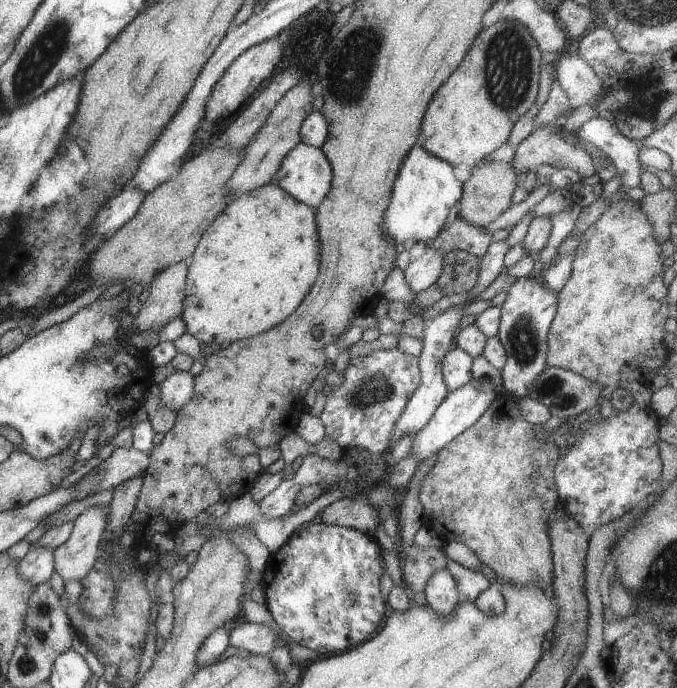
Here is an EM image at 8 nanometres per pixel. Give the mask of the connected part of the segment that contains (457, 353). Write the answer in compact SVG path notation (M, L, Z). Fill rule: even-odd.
M454 346L443 360L443 377L449 388L448 392L452 392L458 387L464 386L472 376L473 356L462 350L458 346Z

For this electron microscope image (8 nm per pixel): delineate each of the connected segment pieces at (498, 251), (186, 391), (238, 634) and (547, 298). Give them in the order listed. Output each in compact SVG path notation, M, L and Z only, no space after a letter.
M500 239L499 241L492 242L488 247L486 254L481 257L481 273L478 277L477 283L473 286L472 292L475 297L476 294L480 294L490 284L496 280L504 265L504 256L508 254L510 246L507 243L507 239Z
M177 371L154 386L153 393L158 396L161 405L178 412L190 400L194 387L195 378L190 371Z
M245 622L229 632L229 646L249 654L269 654L278 644L284 643L282 634L263 623Z
M530 273L516 278L508 286L509 292L501 306L501 321L497 334L509 354L505 367L499 372L504 388L514 396L527 397L529 384L547 367L548 333L557 313L559 294Z

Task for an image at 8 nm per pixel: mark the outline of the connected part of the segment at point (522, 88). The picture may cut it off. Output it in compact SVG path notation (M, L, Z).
M498 19L478 32L464 62L438 88L422 120L418 144L431 155L453 164L474 167L508 140L512 127L536 102L542 52L523 22Z

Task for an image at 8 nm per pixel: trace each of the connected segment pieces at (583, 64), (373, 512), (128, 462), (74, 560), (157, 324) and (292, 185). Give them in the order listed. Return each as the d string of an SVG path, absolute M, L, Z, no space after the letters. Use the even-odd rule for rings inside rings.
M564 50L564 54L562 54L556 66L554 78L560 82L566 94L568 94L572 109L584 104L594 103L597 100L596 97L603 92L603 80L582 57L571 56L567 50Z
M357 496L337 500L323 508L321 520L329 525L358 529L373 536L380 522L380 516L376 508Z
M116 447L108 459L101 461L95 469L85 474L85 476L75 484L75 488L77 489L75 498L77 500L74 501L85 499L86 497L92 496L100 491L105 491L106 489L116 488L118 484L133 476L143 475L149 465L149 456L150 453L140 452L134 448L125 449Z
M100 505L78 514L68 540L53 552L55 571L65 582L81 581L97 562L108 514L108 507Z
M185 261L166 266L153 276L148 299L141 304L138 316L133 318L134 332L160 330L183 311L187 268Z
M298 143L275 172L274 181L298 202L316 208L331 189L333 170L321 148Z

